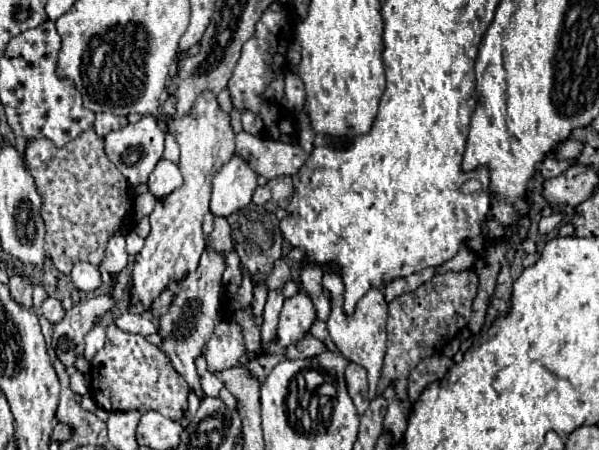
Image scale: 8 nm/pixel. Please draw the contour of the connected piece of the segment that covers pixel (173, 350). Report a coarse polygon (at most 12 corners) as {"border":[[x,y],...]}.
{"border":[[201,255],[159,319],[159,349],[199,399],[227,255]]}

